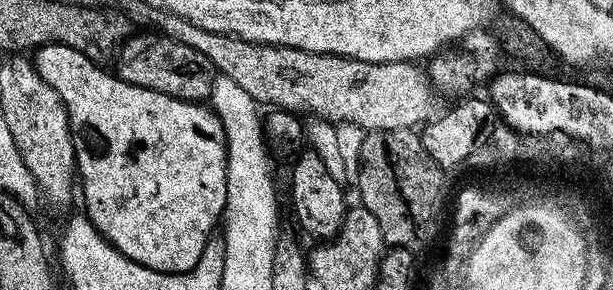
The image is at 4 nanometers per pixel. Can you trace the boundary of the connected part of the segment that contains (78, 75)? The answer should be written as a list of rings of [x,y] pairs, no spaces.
[[[42,46],[36,51],[35,61],[39,76],[59,92],[59,96],[65,105],[65,111],[69,117],[69,127],[73,133],[73,147],[77,153],[77,172],[79,175],[79,190],[85,193],[85,207],[83,213],[89,219],[91,225],[109,241],[123,256],[135,260],[152,270],[158,270],[164,274],[185,274],[203,256],[203,248],[209,242],[214,233],[213,225],[222,221],[225,213],[225,201],[227,200],[227,152],[225,151],[225,133],[219,116],[208,105],[200,102],[184,102],[178,98],[172,98],[166,94],[160,94],[154,90],[144,90],[142,86],[136,86],[125,82],[116,73],[108,74],[100,70],[98,63],[92,58],[75,52],[70,46]]]

